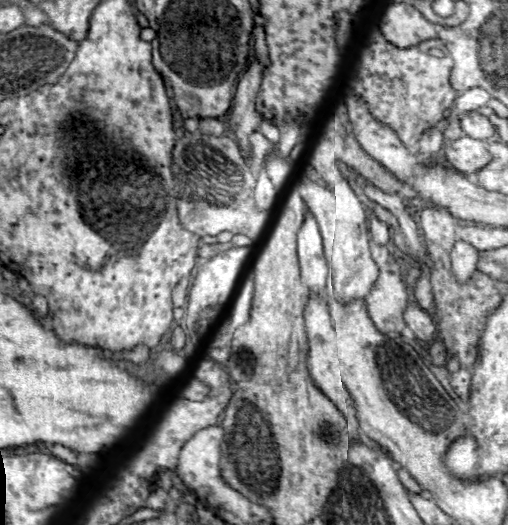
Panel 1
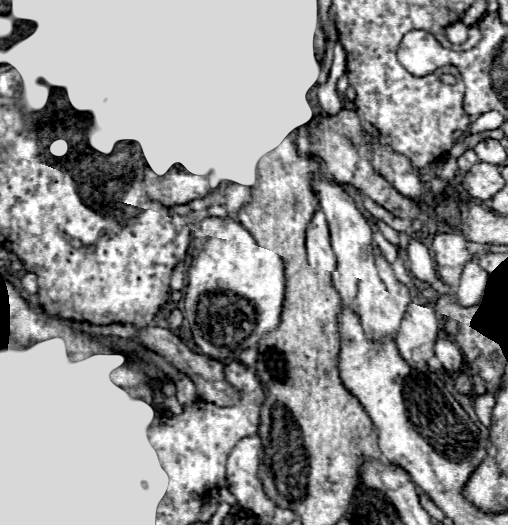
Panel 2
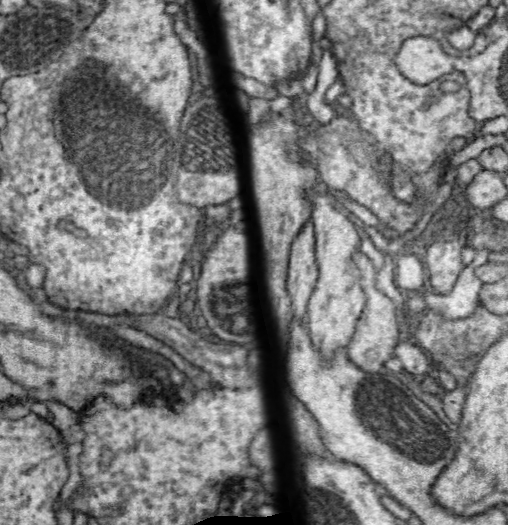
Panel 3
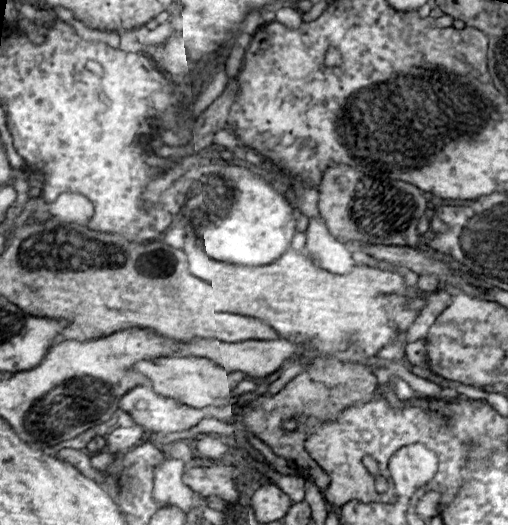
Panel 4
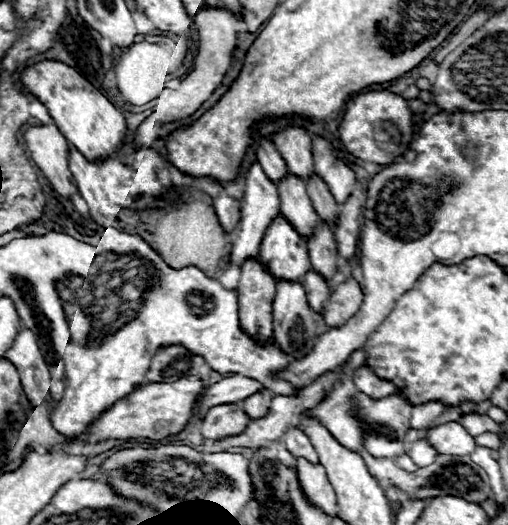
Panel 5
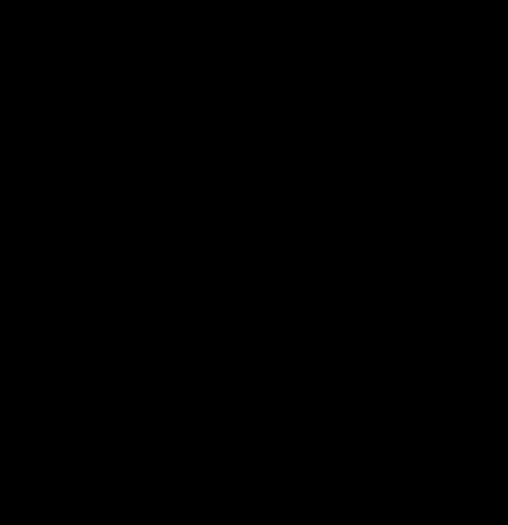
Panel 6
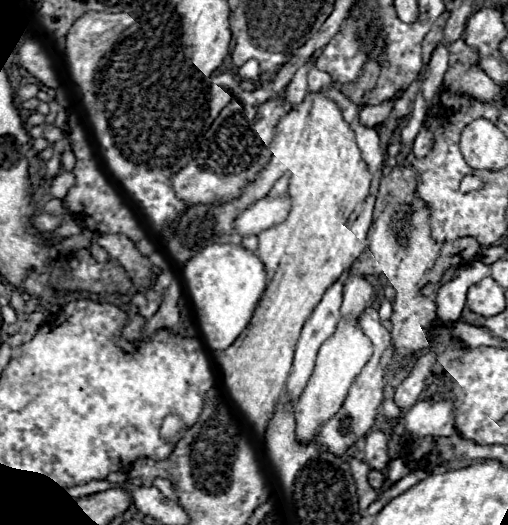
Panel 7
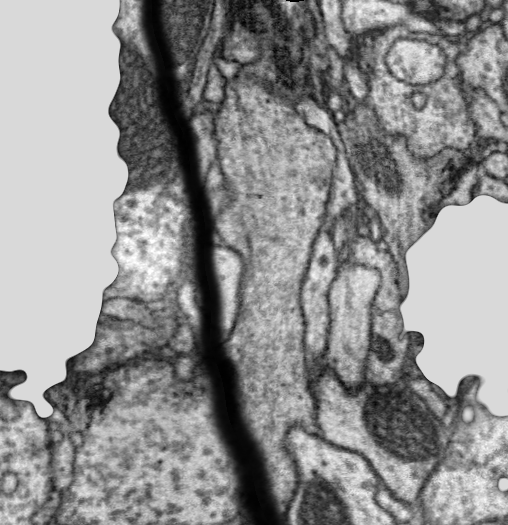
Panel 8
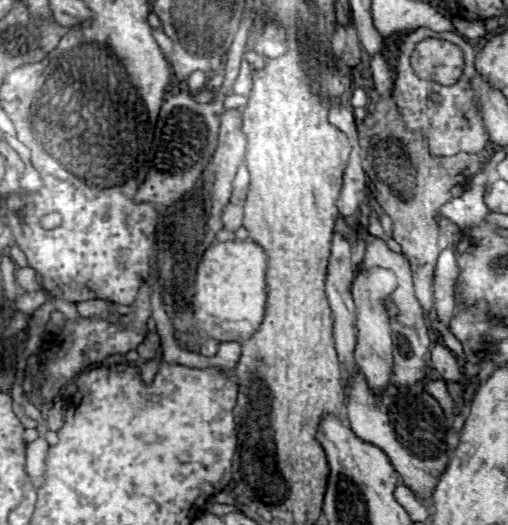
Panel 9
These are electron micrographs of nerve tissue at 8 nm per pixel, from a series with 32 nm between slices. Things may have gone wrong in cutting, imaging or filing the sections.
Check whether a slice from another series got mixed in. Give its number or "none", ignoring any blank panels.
5

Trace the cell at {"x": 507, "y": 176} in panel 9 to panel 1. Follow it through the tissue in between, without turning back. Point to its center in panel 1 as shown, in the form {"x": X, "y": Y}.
{"x": 475, "y": 125}

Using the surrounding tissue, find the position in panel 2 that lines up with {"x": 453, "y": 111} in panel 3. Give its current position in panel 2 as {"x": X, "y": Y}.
{"x": 450, "y": 104}

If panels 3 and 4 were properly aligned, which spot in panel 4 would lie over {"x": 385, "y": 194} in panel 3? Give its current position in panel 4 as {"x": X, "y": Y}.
{"x": 290, "y": 408}

